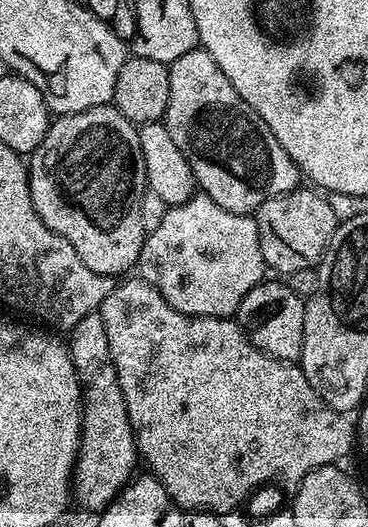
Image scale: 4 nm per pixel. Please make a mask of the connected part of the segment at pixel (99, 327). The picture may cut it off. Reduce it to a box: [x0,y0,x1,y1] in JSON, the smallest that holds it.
[68,312,140,511]

